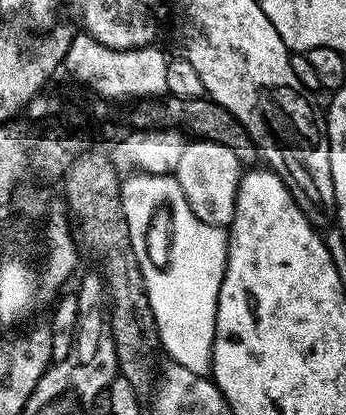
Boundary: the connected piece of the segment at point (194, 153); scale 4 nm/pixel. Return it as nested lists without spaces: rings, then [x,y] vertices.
[[[193,139],[188,142],[180,156],[175,176],[182,195],[187,199],[191,211],[202,225],[228,227],[235,215],[235,199],[243,172],[243,163],[223,143]]]

